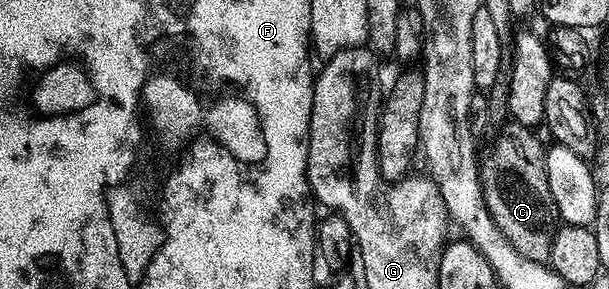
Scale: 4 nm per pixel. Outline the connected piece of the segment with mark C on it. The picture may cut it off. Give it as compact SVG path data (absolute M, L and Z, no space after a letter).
M507 123L507 126L495 137L495 142L487 149L487 154L479 157L479 182L483 188L483 198L491 217L497 223L499 230L509 239L509 243L521 255L534 261L550 262L551 236L555 234L559 212L553 203L553 191L549 191L549 175L545 171L547 149L537 143L530 128L525 125Z

